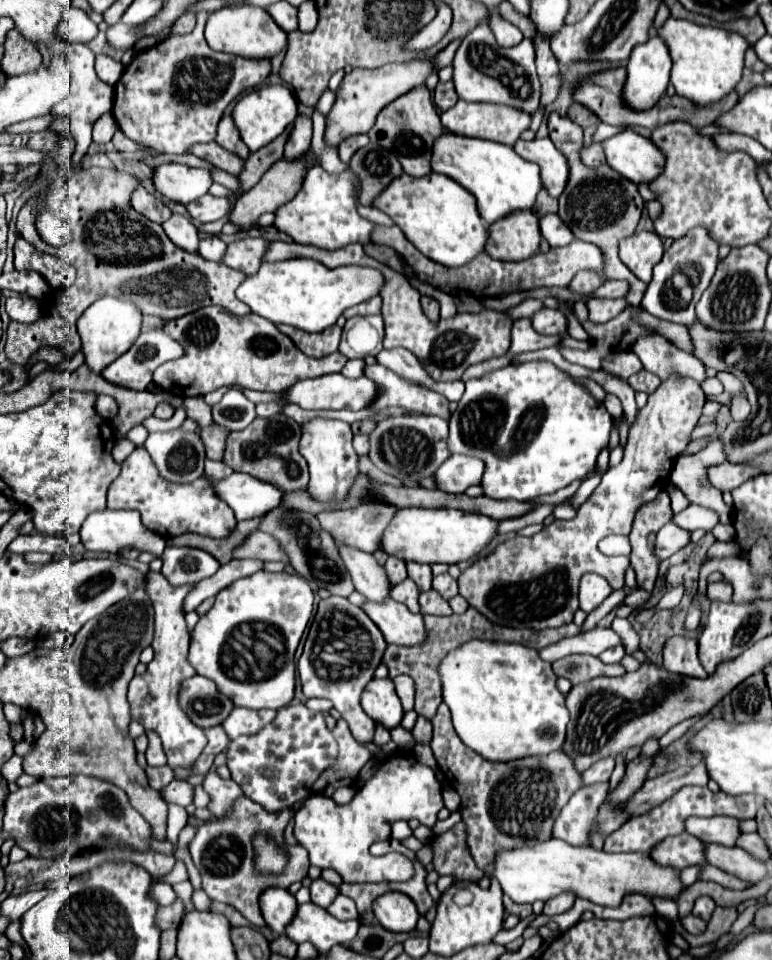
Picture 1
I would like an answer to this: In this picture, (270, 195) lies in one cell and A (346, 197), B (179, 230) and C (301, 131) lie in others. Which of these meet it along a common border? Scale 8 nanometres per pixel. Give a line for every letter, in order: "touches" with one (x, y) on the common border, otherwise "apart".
A: touches (299, 189)
B: apart
C: touches (298, 160)

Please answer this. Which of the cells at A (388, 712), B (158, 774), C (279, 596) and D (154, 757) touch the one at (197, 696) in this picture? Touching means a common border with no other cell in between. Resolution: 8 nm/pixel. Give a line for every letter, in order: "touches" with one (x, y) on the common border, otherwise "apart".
A: apart
B: apart
C: touches (217, 687)
D: apart

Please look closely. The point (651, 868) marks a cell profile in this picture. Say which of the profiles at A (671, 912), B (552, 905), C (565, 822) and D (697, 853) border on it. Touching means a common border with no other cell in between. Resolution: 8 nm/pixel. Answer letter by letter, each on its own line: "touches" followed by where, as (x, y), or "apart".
A: touches (664, 896)
B: touches (562, 892)
C: touches (568, 842)
D: touches (664, 865)

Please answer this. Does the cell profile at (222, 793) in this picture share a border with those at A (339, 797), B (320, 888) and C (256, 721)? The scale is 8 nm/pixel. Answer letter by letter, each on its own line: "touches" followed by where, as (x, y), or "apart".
A: apart
B: apart
C: apart

